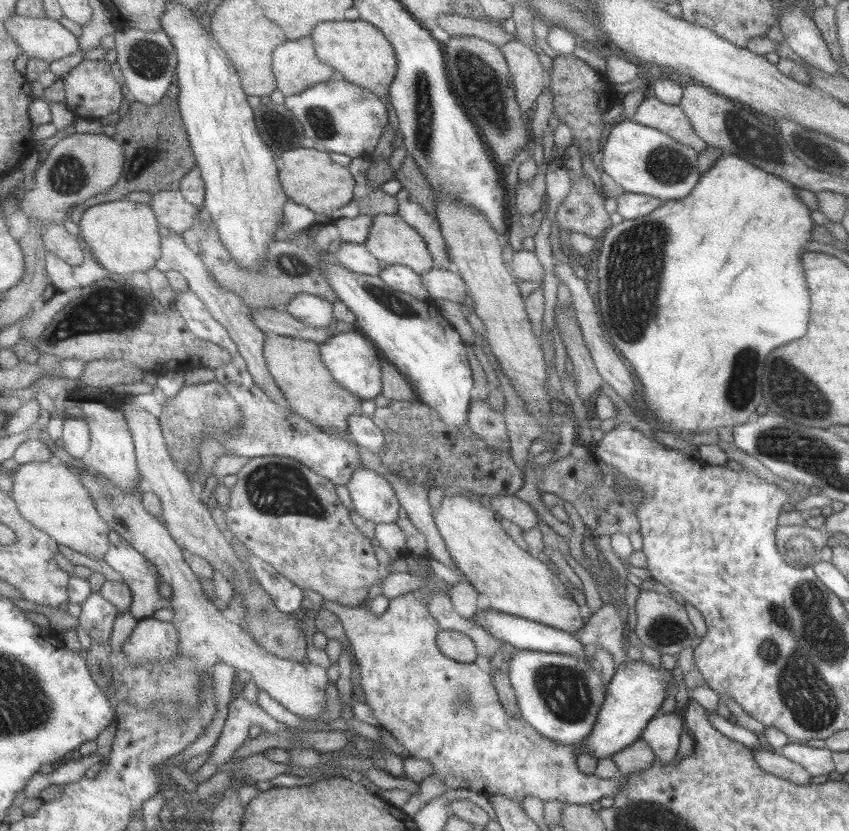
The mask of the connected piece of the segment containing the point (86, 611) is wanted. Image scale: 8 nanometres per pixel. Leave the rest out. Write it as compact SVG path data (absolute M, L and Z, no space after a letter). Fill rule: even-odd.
M93 593L89 600L81 604L80 627L91 637L92 642L107 643L113 632L111 626L115 624L115 618L120 613L100 593Z

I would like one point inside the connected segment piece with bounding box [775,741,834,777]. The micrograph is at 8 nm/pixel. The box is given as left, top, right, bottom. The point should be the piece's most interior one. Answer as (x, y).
(815, 761)

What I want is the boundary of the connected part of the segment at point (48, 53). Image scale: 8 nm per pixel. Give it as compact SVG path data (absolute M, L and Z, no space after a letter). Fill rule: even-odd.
M16 12L14 17L6 20L6 29L14 35L14 39L22 46L24 54L29 59L40 58L50 63L77 54L80 49L79 37L67 30L63 23L48 16L23 16Z

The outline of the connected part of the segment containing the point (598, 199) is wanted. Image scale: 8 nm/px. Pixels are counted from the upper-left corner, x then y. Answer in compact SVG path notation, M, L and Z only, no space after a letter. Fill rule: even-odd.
M567 168L567 175L571 182L570 190L567 196L559 203L559 206L556 207L554 222L559 228L568 232L578 232L595 239L597 236L603 235L611 226L609 214L605 211L606 207L604 205L607 197L599 195L591 179L587 177L584 171L582 173L583 176Z

